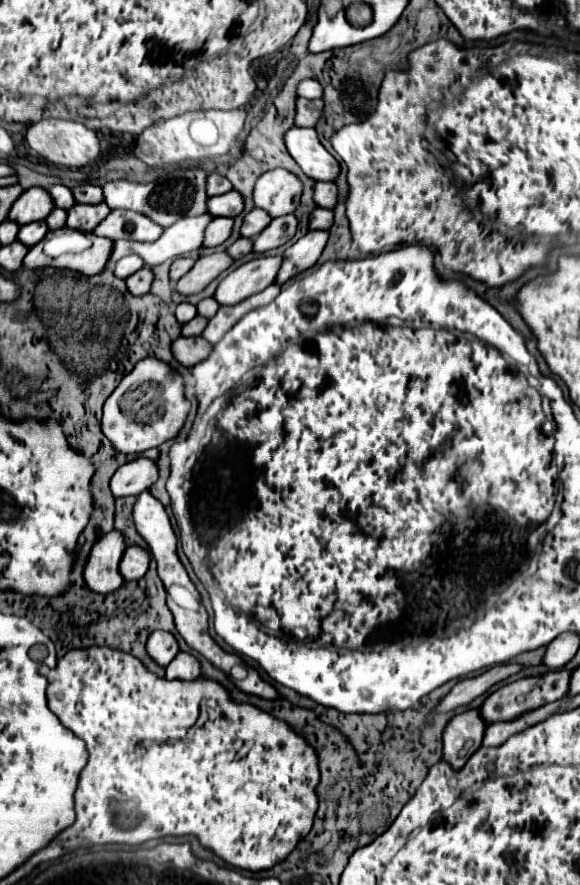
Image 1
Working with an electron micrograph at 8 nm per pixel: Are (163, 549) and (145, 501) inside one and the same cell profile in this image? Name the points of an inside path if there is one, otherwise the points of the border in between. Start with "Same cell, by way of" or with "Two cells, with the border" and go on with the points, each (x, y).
Same cell, by way of (147, 524)

